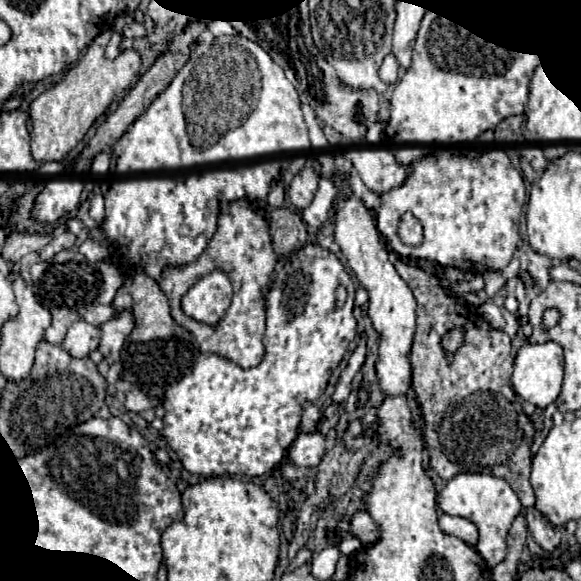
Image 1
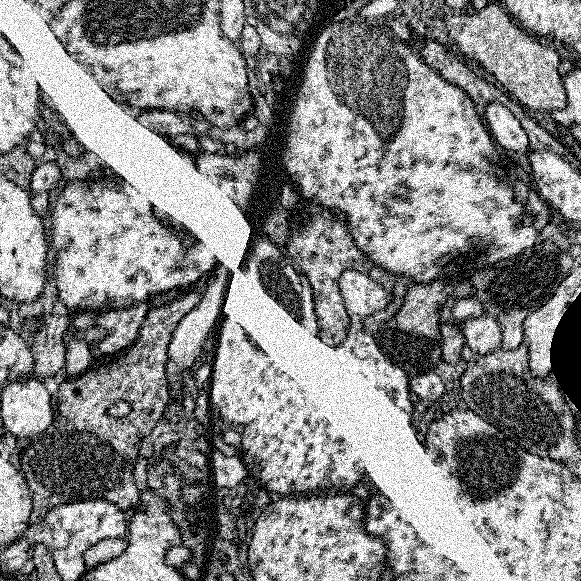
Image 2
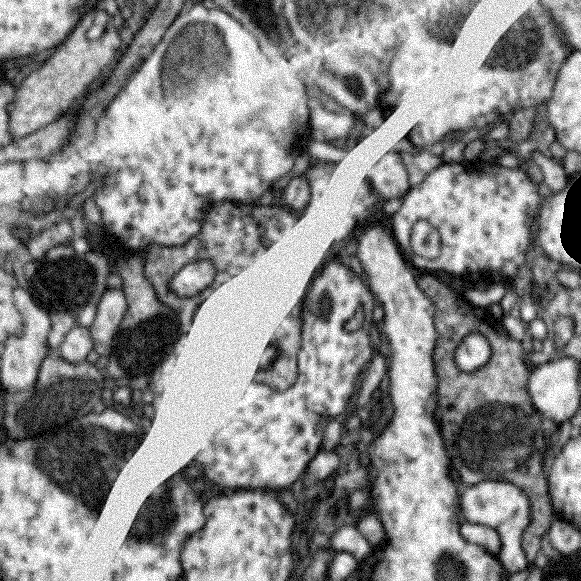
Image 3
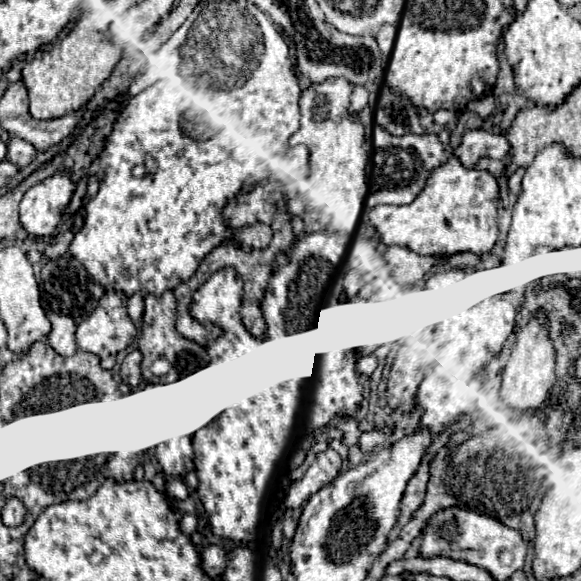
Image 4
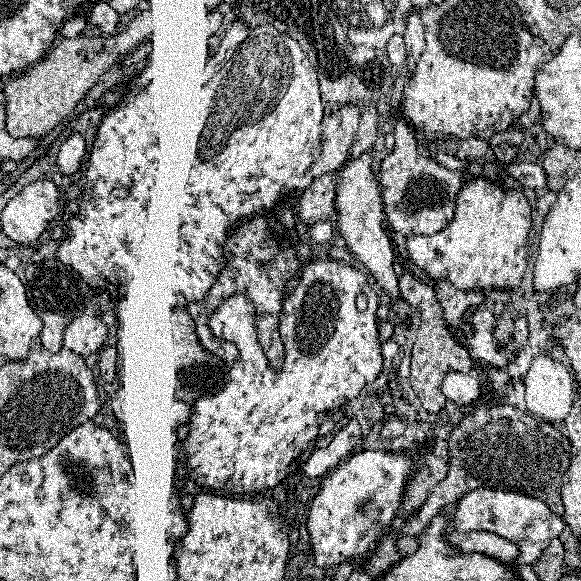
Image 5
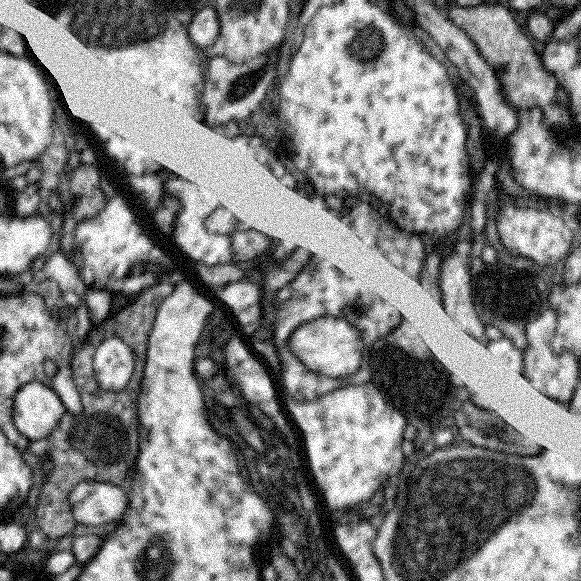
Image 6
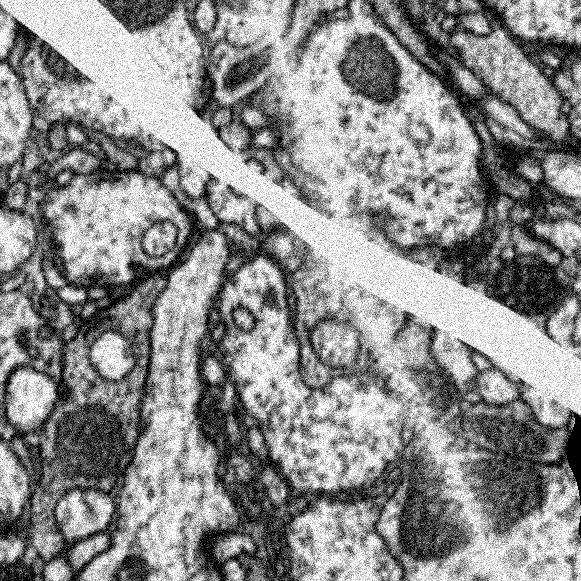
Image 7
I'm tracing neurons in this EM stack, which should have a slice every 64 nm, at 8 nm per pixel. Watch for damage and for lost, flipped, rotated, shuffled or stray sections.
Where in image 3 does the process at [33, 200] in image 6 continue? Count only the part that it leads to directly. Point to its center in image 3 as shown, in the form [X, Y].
[556, 180]

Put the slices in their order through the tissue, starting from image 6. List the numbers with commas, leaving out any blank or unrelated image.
6, 7, 3, 1, 2, 5, 4

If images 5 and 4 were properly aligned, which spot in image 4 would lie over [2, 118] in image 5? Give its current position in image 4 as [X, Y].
[26, 97]

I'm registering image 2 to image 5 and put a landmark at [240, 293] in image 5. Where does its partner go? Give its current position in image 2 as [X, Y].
[347, 271]

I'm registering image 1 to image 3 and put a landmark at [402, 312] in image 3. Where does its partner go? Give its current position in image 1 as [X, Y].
[384, 299]

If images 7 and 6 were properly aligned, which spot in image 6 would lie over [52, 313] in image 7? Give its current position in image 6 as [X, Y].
[62, 322]

